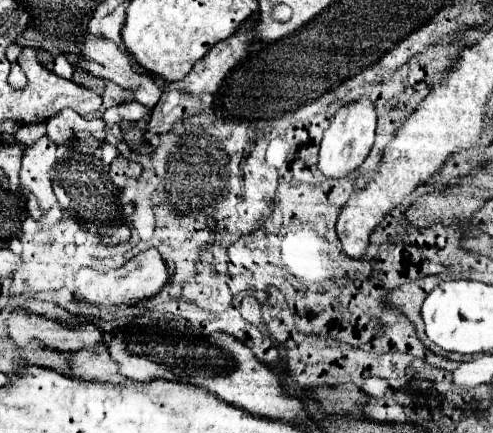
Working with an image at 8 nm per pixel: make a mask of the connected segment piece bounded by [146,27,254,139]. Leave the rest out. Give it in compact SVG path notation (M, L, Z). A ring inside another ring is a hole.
M242 27L238 33L234 33L226 41L220 41L218 45L214 45L214 49L206 57L202 57L202 61L198 61L194 65L194 69L182 81L166 83L162 87L162 97L160 97L158 105L152 109L146 139L150 139L152 135L158 135L158 133L168 133L172 129L170 125L174 125L180 117L186 117L190 113L208 111L212 107L212 103L214 103L216 91L218 91L224 75L246 55L248 45L252 43L252 39L254 39L254 29L252 27Z

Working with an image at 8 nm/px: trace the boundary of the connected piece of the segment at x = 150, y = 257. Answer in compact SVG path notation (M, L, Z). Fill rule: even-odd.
M146 249L142 253L138 253L136 257L132 257L130 261L126 261L126 265L118 267L118 269L110 269L110 271L96 271L92 267L84 267L76 273L76 281L74 281L74 295L82 301L82 303L90 303L102 309L108 307L128 307L136 301L148 299L152 295L156 295L158 291L162 291L168 281L170 281L172 273L166 265L166 261L162 259L162 255L158 253L158 249Z

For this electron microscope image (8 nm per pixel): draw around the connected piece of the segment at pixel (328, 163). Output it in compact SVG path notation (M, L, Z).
M360 97L358 101L342 105L334 117L330 127L324 131L320 143L320 159L318 167L326 177L344 177L362 165L370 147L374 143L374 129L376 129L376 105L368 97Z

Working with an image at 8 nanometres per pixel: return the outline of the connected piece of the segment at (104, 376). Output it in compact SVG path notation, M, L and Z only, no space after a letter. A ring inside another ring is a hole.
M98 343L92 351L80 349L78 353L68 353L68 363L72 369L72 375L82 379L98 379L108 383L126 383L126 379L118 373L116 363L108 355L108 349L104 343Z

